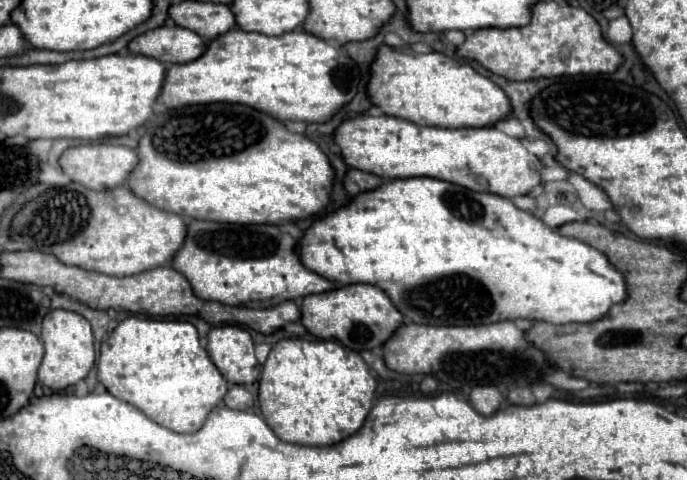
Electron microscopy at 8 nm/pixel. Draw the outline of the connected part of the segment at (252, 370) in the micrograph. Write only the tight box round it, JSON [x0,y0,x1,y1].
[208,326,260,384]

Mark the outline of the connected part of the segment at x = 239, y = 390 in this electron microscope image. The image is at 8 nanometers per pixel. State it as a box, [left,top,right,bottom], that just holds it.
[224,386,254,410]

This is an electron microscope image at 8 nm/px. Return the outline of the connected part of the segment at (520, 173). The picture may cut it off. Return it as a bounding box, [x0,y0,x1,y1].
[334,116,540,198]

